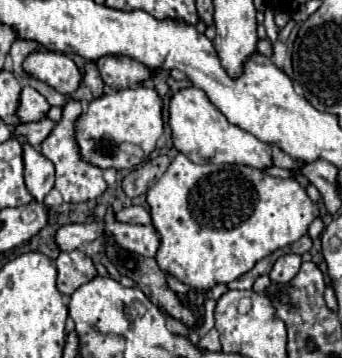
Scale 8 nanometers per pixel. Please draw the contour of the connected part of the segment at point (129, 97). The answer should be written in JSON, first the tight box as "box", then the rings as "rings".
{"box":[74,86,164,170],"rings":[[[136,86],[136,88],[126,88],[126,90],[118,90],[118,92],[110,92],[110,94],[102,94],[100,98],[94,98],[88,104],[88,110],[82,112],[74,124],[76,130],[76,144],[80,148],[80,158],[92,166],[98,166],[102,170],[106,168],[114,168],[114,170],[122,170],[122,168],[132,168],[134,164],[140,162],[140,158],[130,158],[128,162],[116,162],[116,160],[108,160],[108,156],[112,158],[112,150],[106,148],[106,160],[100,162],[98,158],[94,158],[94,142],[102,142],[108,140],[106,146],[114,144],[134,144],[138,148],[142,148],[144,156],[148,156],[154,148],[158,138],[164,132],[164,122],[162,122],[162,100],[158,96],[158,92],[154,88],[144,88],[144,86]]]}

